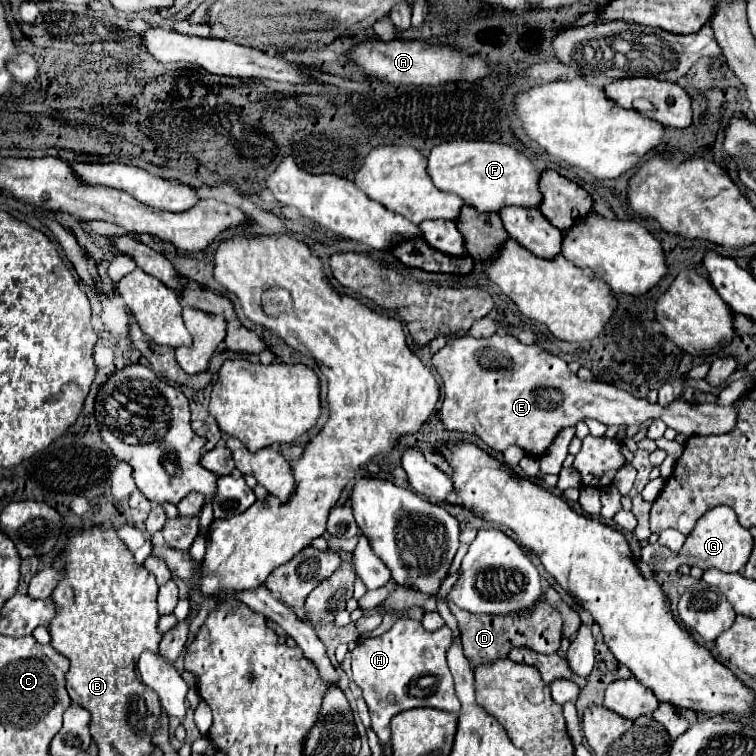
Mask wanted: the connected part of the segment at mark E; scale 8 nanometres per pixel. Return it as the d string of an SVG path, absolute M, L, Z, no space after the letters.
M464 334L448 342L440 352L434 354L432 364L444 382L444 402L440 410L440 420L446 430L456 430L464 434L474 434L486 442L492 450L504 452L508 446L520 446L530 456L542 456L554 442L560 430L576 426L580 420L594 418L606 426L640 426L646 420L662 418L670 428L684 436L696 434L726 434L736 428L736 406L720 404L690 404L684 400L674 400L668 408L660 404L650 404L642 398L634 398L622 388L606 384L602 380L580 380L570 372L564 360L538 348L526 346L518 338L505 334L494 334L490 338L472 338Z

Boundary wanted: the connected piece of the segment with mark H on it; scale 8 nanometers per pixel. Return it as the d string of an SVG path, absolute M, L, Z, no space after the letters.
M402 618L402 620L396 620L394 626L386 634L378 636L378 638L370 638L352 650L354 682L364 692L364 700L366 700L366 704L370 708L370 716L372 716L372 730L378 734L382 744L388 744L388 740L390 740L392 716L396 716L404 710L442 708L446 712L456 712L456 714L460 712L460 702L458 702L456 692L454 692L454 680L452 680L452 674L450 674L448 664L446 664L446 650L450 648L450 642L452 642L452 632L448 626L442 626L436 632L428 632L420 624L420 620Z

